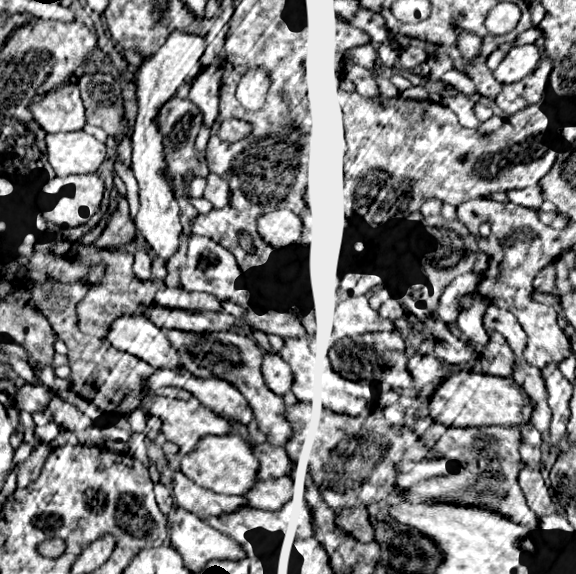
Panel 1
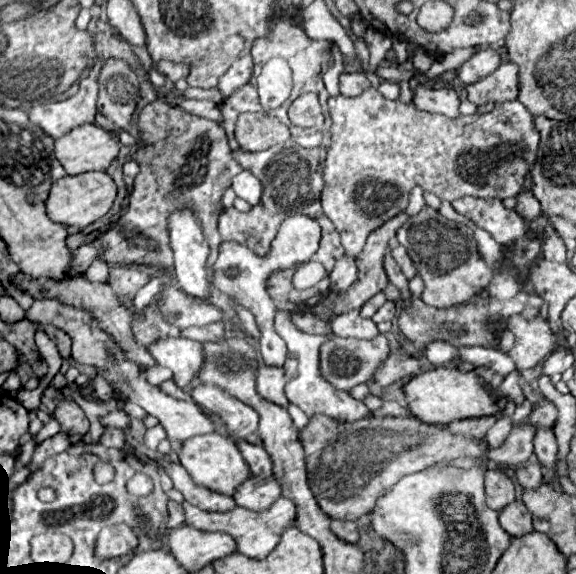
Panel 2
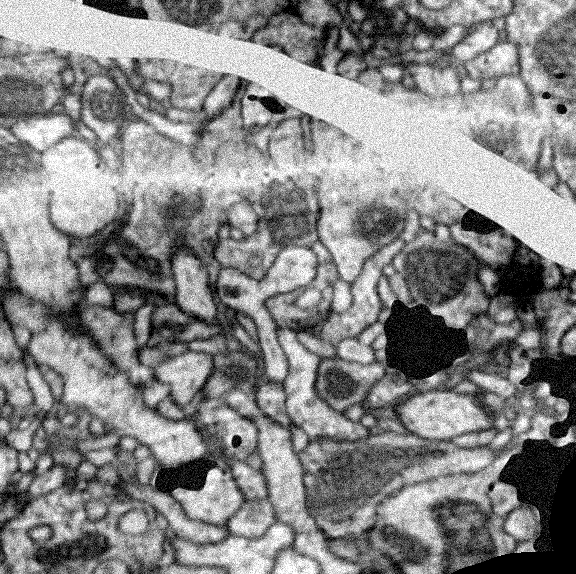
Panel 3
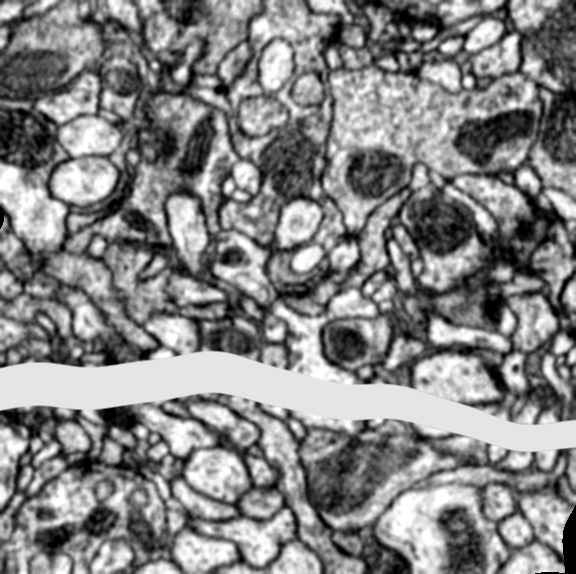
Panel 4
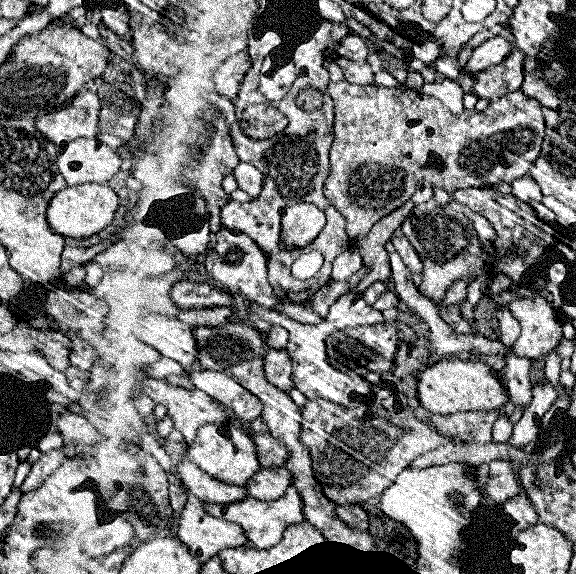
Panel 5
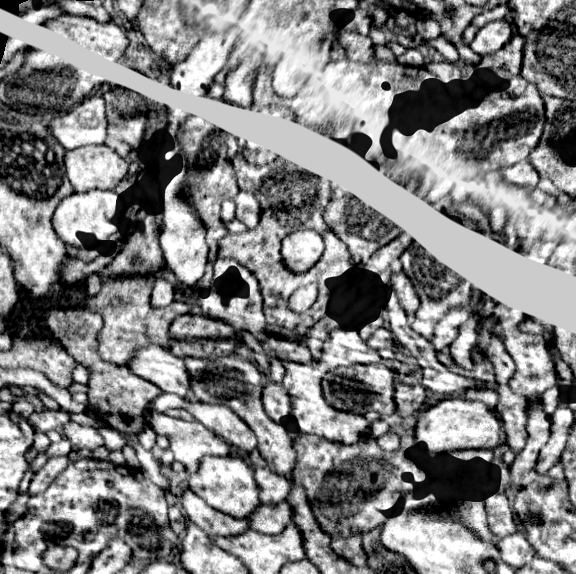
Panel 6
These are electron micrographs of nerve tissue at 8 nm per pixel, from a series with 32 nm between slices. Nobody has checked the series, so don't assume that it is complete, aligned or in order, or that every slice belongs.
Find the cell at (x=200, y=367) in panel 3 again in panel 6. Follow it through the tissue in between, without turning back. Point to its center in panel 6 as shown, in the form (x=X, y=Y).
(x=152, y=363)

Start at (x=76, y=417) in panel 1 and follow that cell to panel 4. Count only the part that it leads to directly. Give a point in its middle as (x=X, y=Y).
(x=74, y=438)

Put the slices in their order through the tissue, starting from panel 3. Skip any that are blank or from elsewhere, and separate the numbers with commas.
3, 2, 4, 5, 6, 1

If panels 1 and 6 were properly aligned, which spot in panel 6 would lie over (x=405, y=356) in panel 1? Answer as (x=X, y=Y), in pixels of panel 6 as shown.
(x=394, y=386)

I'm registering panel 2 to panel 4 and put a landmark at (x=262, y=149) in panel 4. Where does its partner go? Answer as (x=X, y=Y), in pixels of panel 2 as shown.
(x=261, y=163)

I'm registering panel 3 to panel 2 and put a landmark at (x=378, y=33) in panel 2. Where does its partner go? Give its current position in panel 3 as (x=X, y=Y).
(x=377, y=14)

